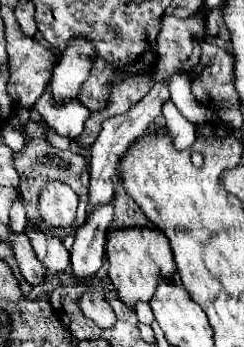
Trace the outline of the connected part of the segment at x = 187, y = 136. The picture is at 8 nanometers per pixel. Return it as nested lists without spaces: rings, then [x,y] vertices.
[[[170,100],[162,106],[162,112],[164,112],[164,118],[166,118],[166,128],[168,128],[170,136],[172,136],[174,148],[188,150],[196,140],[196,130],[194,130],[196,126],[190,124]]]

